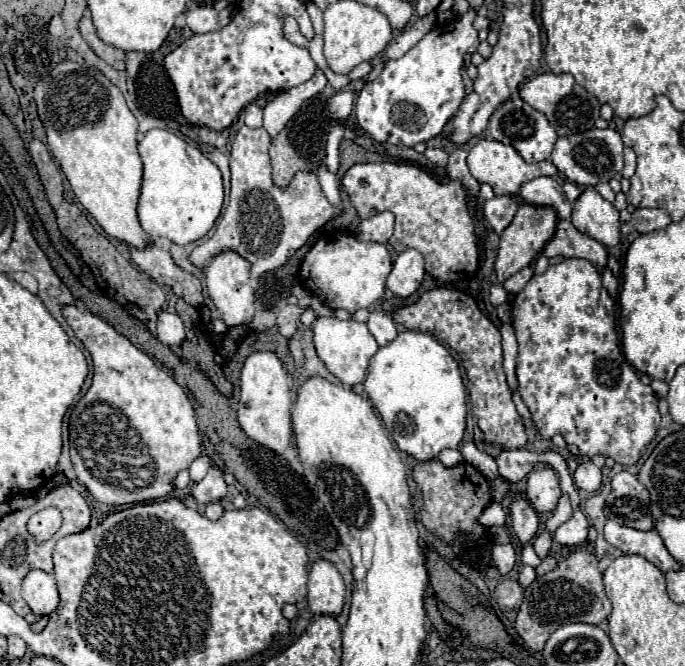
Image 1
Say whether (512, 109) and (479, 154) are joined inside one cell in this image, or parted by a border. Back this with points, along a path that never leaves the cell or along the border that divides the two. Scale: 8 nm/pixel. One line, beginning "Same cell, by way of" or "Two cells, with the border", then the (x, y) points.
Two cells, with the border (488, 137), (500, 141), (504, 145), (512, 145), (528, 163), (551, 160)

